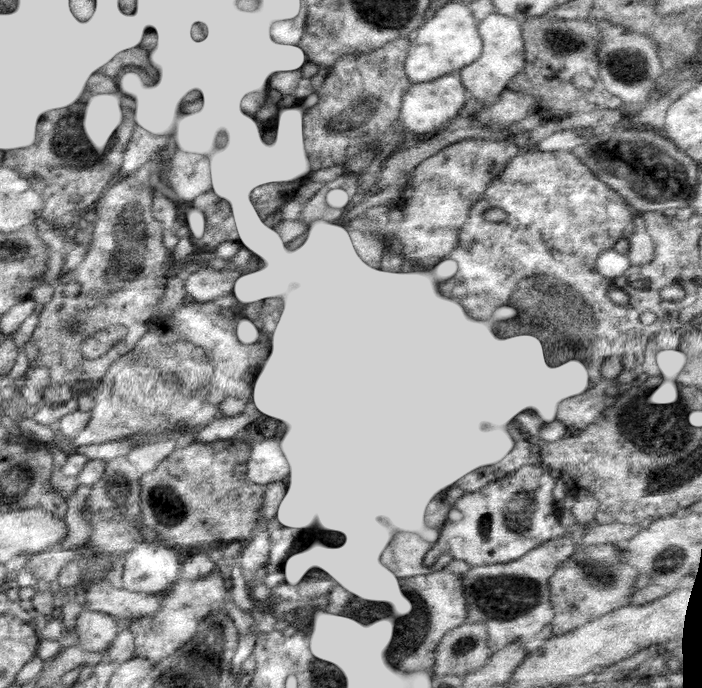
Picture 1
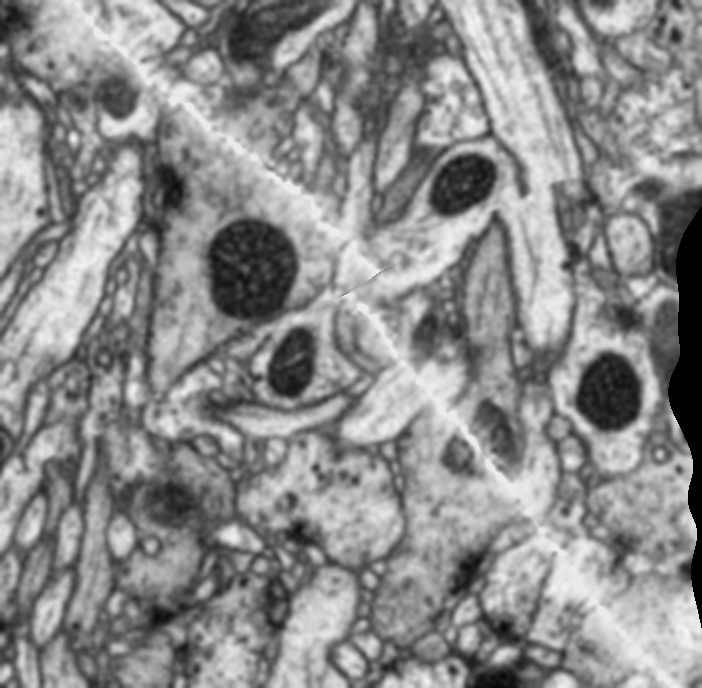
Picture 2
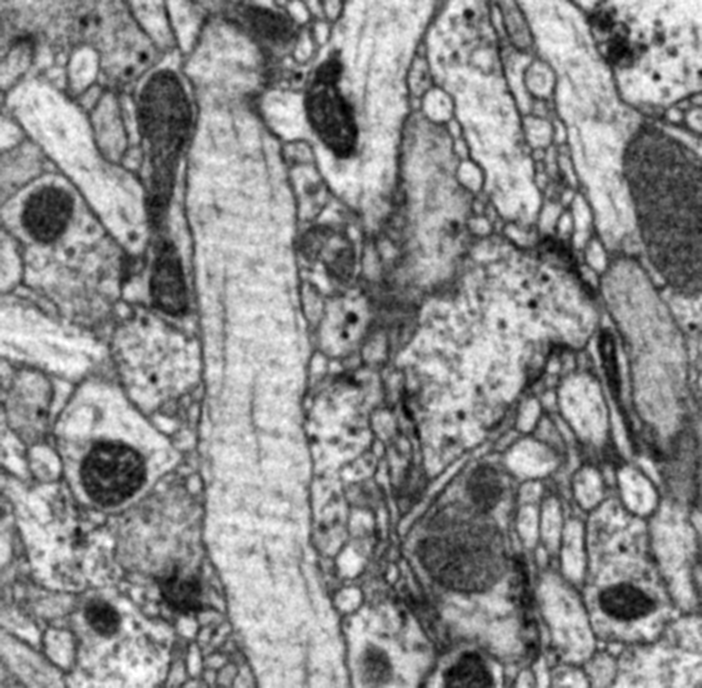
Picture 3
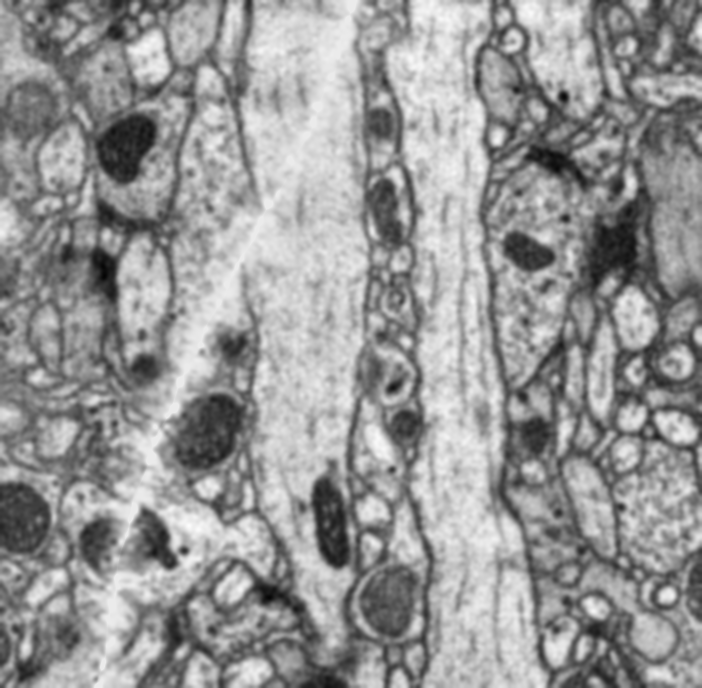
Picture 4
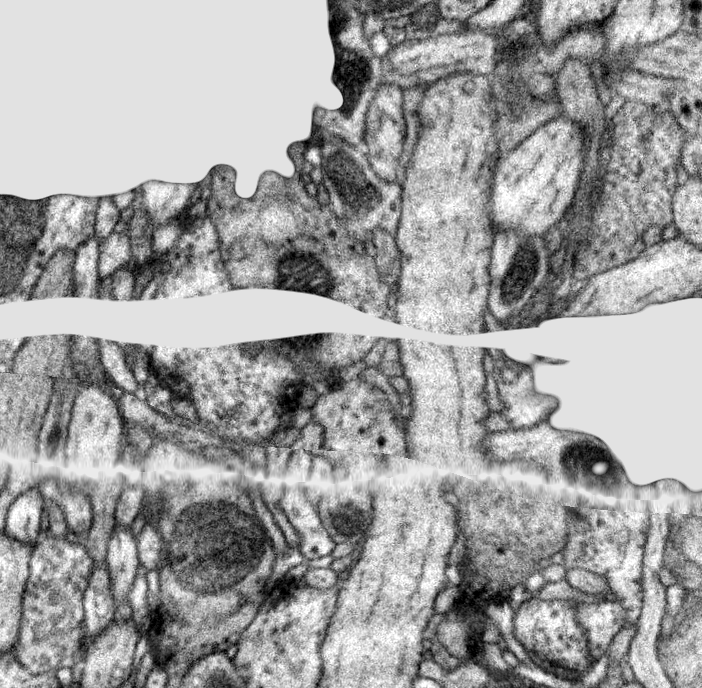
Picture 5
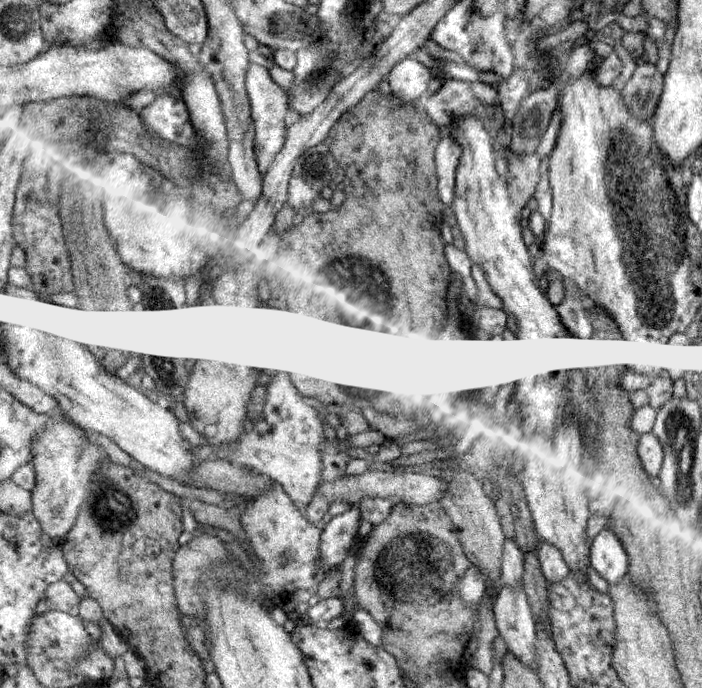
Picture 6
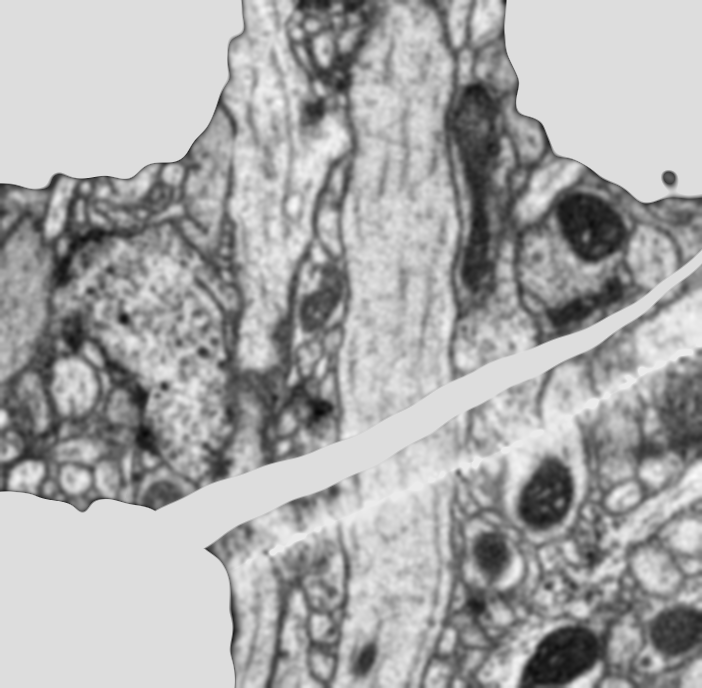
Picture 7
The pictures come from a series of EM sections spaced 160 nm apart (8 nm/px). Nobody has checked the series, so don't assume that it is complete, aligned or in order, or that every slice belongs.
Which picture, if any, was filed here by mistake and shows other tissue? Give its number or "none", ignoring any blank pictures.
1

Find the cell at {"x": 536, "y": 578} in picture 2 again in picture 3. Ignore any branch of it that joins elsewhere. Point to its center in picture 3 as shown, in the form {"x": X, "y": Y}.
{"x": 60, "y": 645}

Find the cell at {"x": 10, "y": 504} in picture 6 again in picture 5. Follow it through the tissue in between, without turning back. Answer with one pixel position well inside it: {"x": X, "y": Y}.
{"x": 669, "y": 484}

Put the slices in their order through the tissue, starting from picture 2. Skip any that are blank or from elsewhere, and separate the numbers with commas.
2, 6, 5, 3, 7, 4

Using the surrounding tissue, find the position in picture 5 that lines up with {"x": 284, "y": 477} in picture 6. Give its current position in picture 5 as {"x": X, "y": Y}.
{"x": 383, "y": 443}

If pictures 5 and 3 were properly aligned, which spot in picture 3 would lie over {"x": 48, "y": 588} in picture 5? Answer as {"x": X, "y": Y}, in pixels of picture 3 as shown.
{"x": 628, "y": 572}

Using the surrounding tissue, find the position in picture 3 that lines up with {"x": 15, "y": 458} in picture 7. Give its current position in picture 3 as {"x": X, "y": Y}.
{"x": 642, "y": 453}

